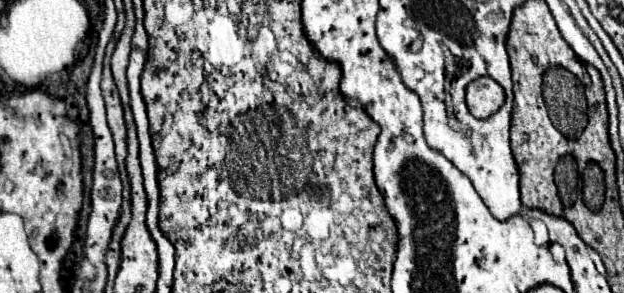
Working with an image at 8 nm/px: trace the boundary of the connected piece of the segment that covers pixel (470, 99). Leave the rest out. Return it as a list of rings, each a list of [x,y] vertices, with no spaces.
[[[478,77],[466,87],[466,103],[474,117],[492,117],[506,101],[504,89],[492,77]]]

